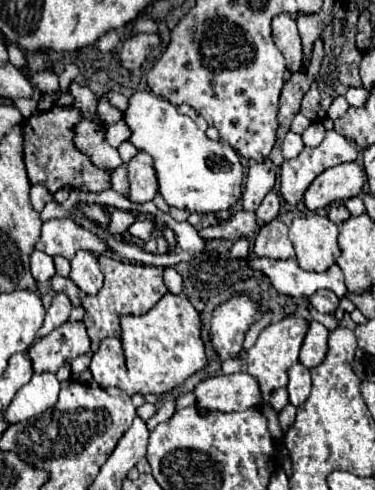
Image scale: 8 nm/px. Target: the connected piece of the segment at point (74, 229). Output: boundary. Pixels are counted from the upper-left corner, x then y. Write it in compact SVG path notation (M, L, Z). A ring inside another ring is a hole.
M72 219L46 221L42 225L42 237L36 247L50 257L62 255L66 259L72 259L74 253L80 249L92 251L94 255L102 255L104 251L108 251L102 239L76 225Z

